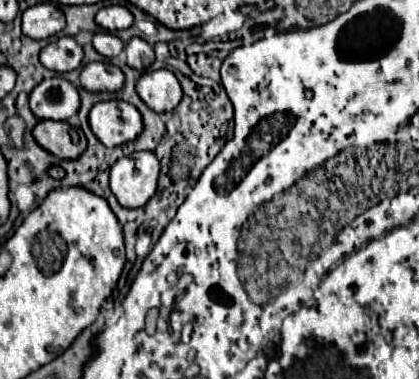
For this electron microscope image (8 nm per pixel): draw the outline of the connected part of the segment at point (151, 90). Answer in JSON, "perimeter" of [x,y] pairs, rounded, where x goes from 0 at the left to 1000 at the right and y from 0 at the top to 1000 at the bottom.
{"perimeter":[[[401,182],[348,187],[325,219],[325,240],[334,261],[372,298],[411,293],[434,261],[434,230],[415,193]]]}

